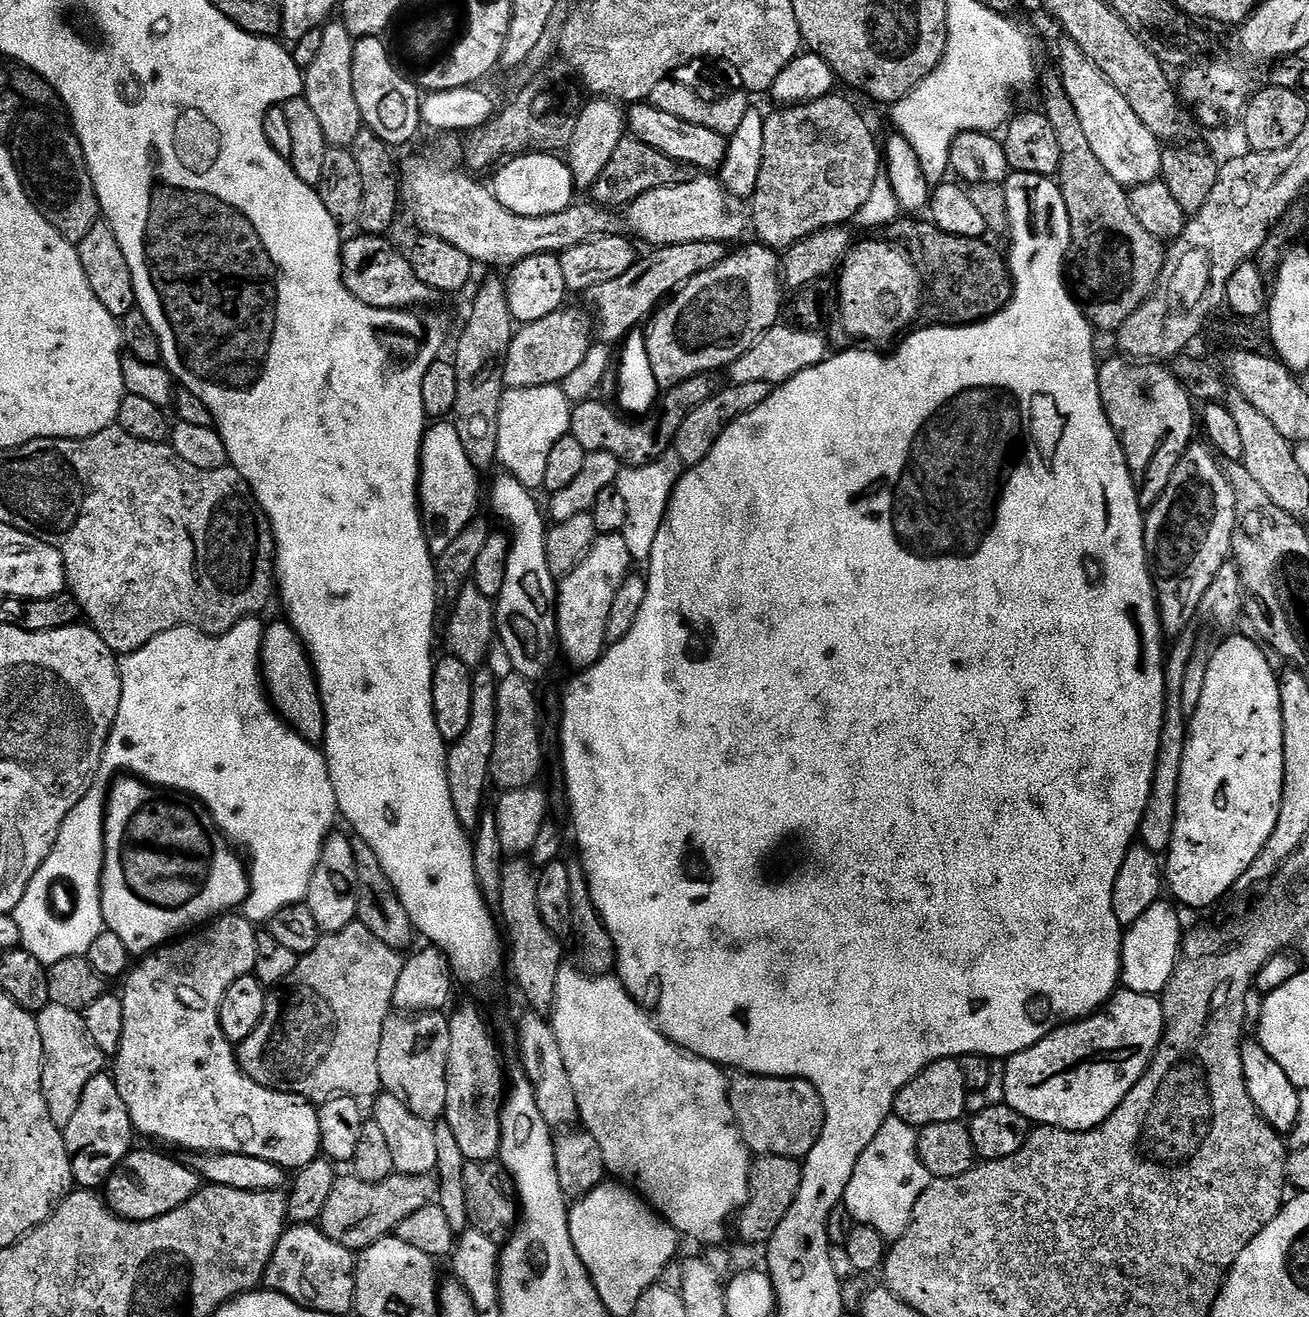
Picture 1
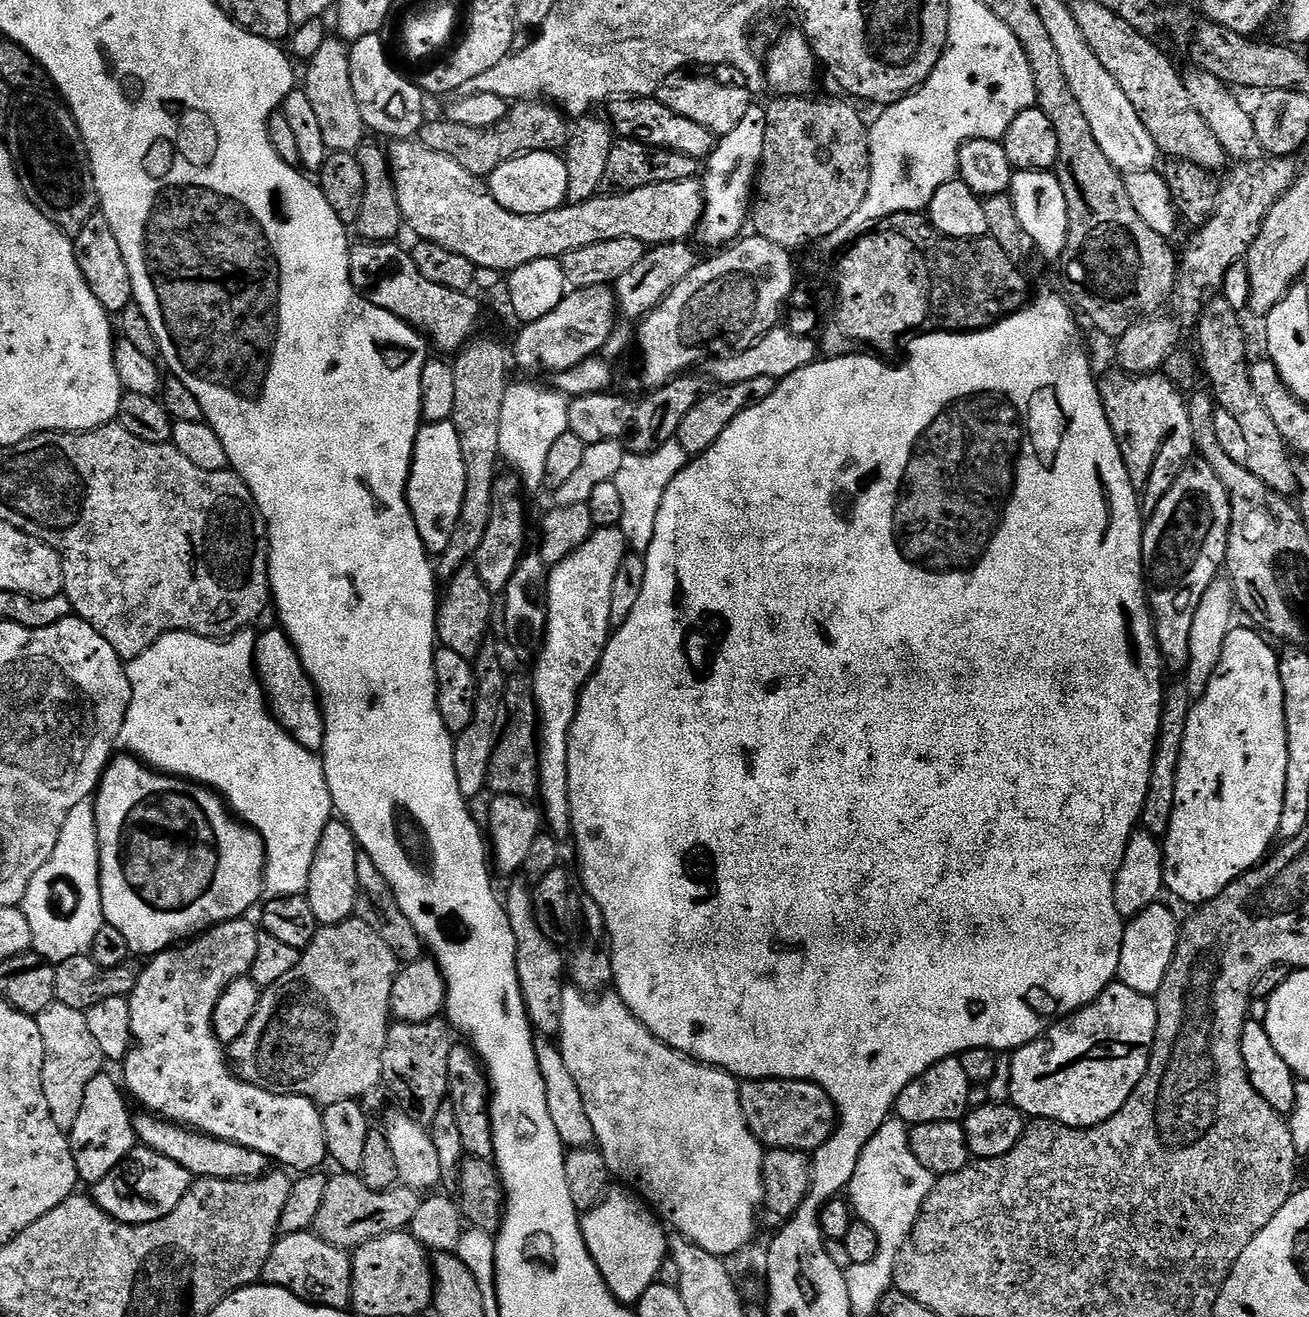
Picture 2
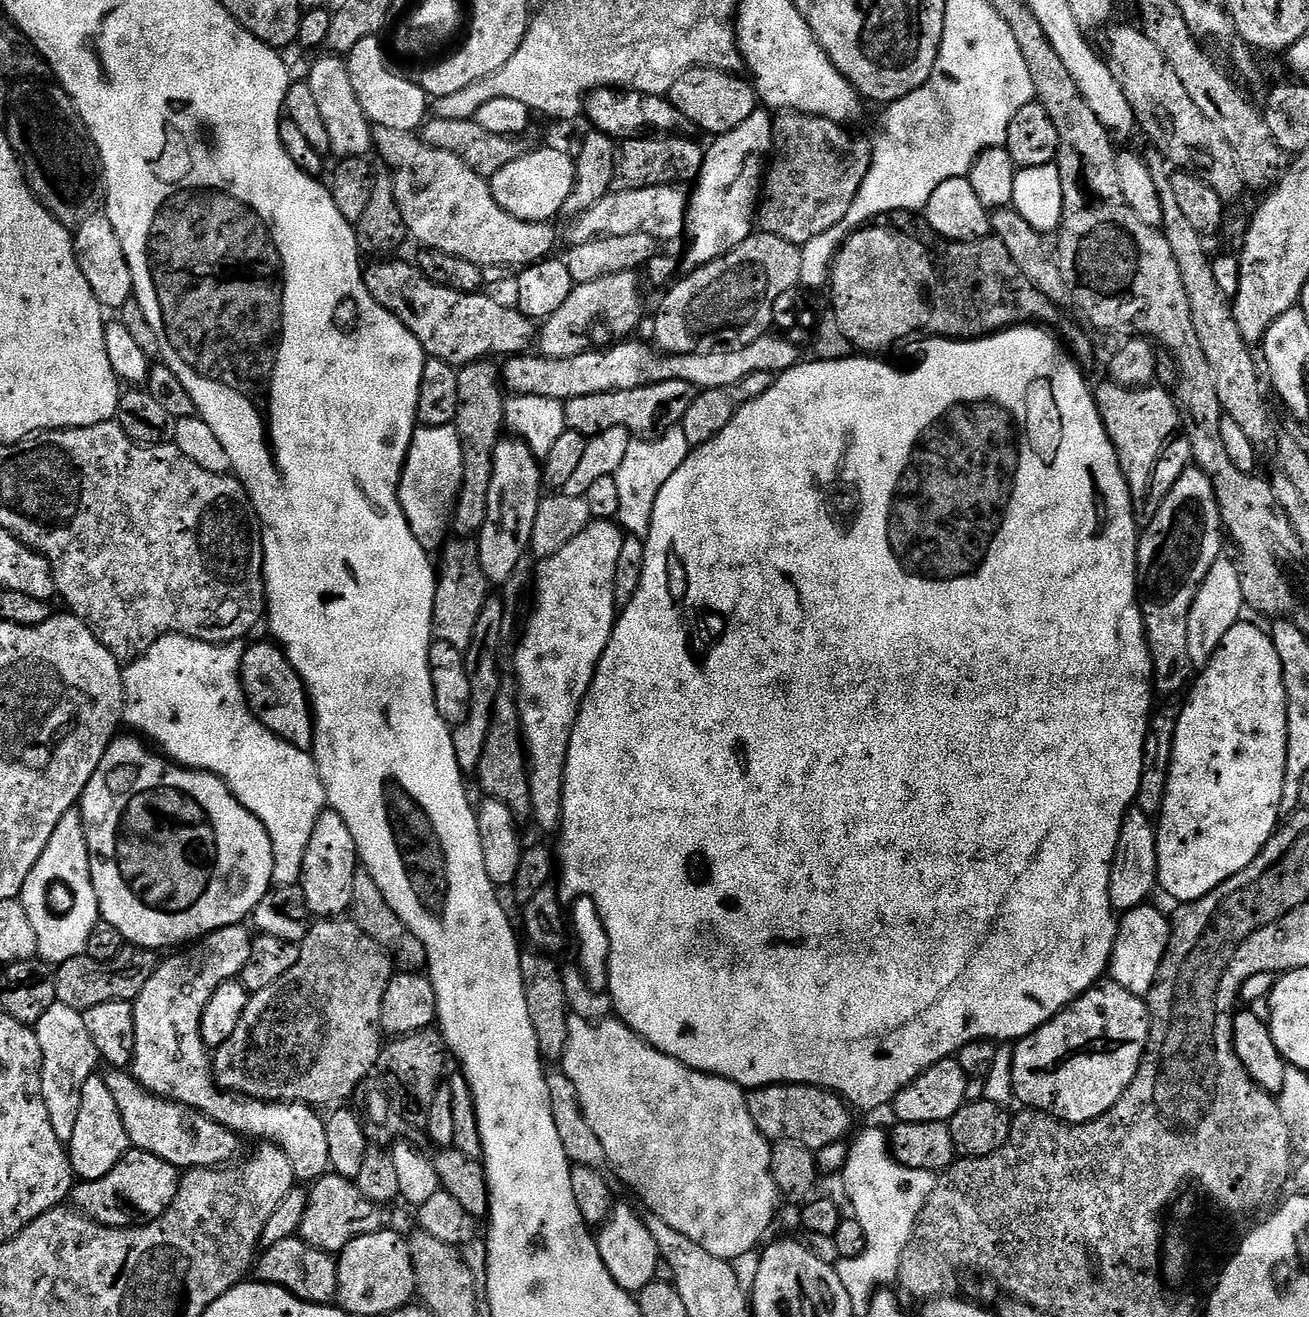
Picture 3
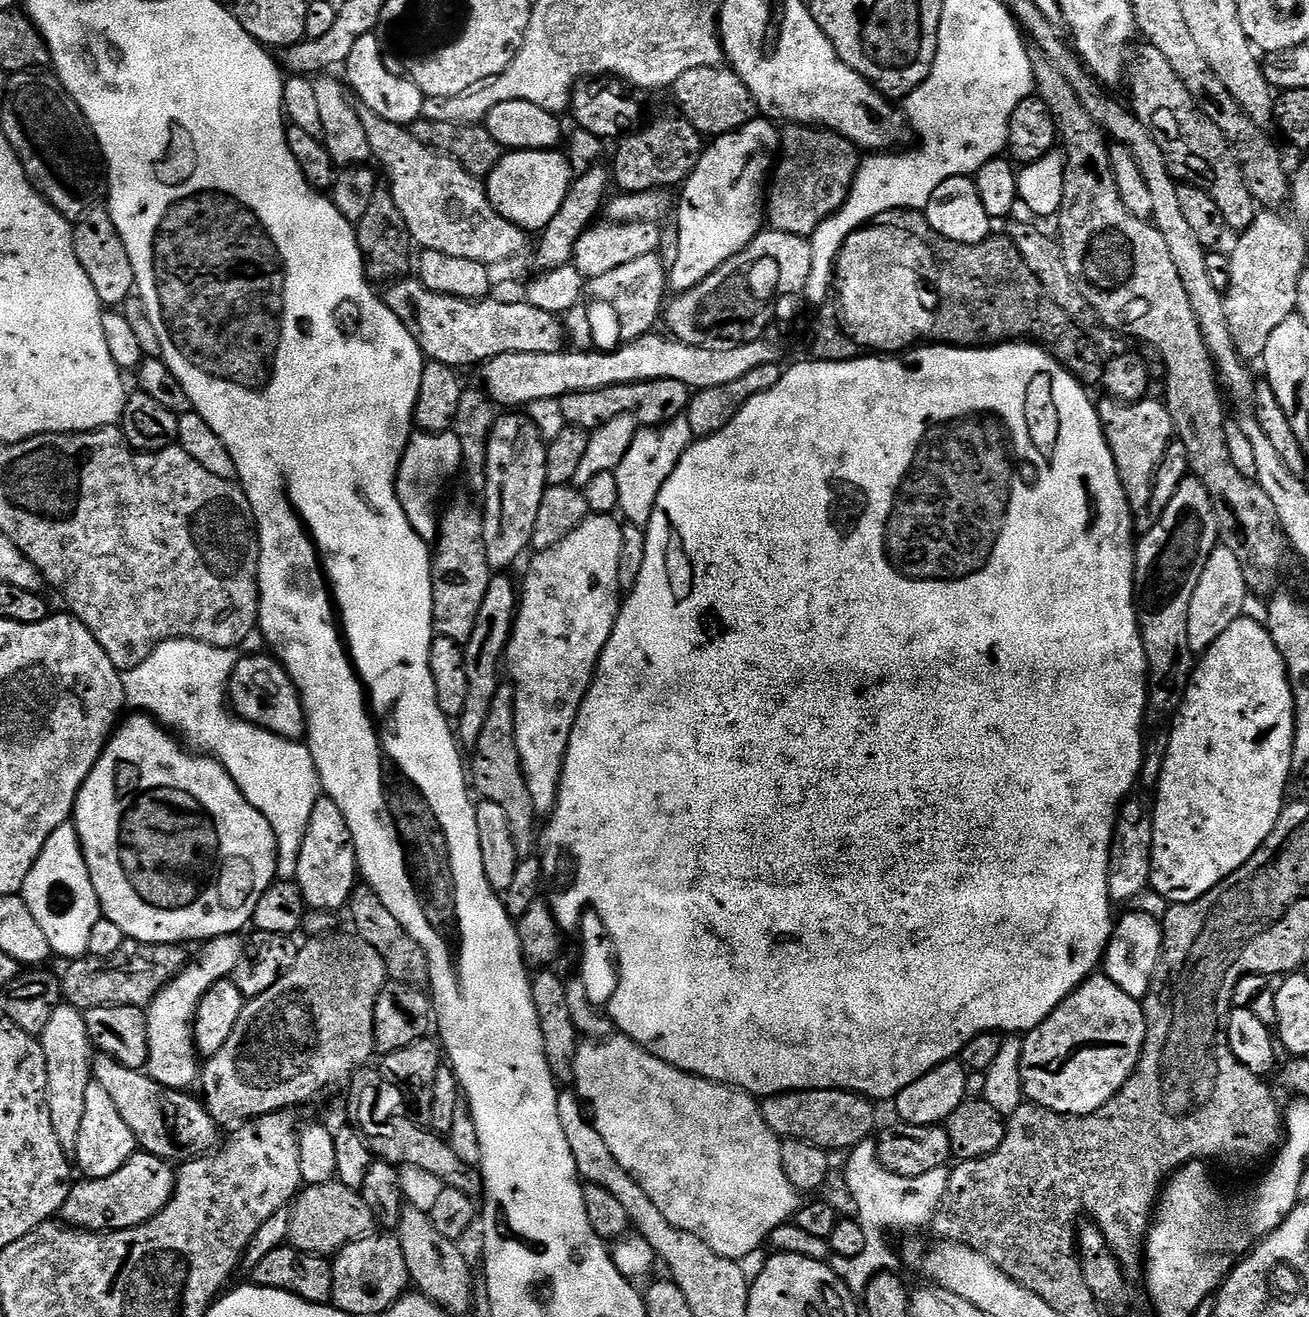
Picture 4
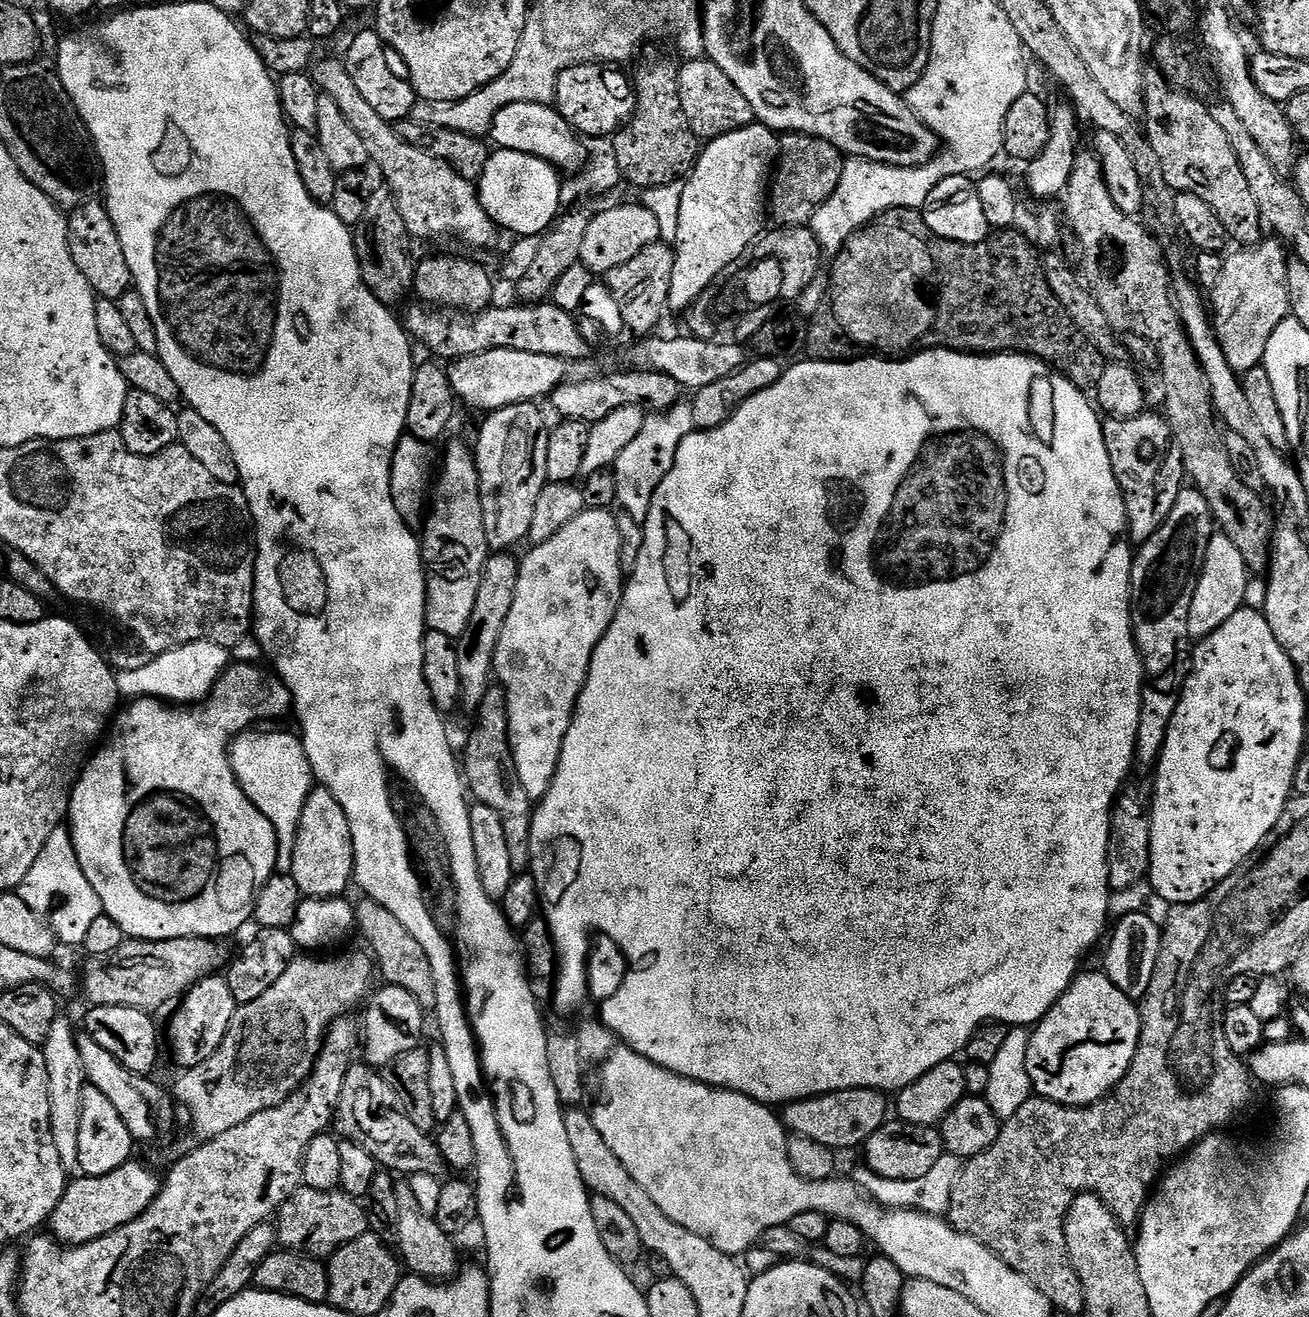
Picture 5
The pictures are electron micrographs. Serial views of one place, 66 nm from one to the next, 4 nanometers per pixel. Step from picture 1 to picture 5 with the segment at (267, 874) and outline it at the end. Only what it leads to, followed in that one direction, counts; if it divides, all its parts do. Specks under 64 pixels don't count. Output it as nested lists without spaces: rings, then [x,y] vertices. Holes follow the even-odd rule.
[[[209,640],[178,646],[160,656],[154,656],[138,670],[125,670],[117,675],[118,690],[124,698],[163,700],[173,706],[196,706],[208,699],[212,688],[230,663],[229,649]],[[249,730],[233,739],[230,745],[232,769],[244,796],[250,798],[250,802],[258,806],[258,810],[262,810],[266,818],[270,818],[276,831],[276,842],[280,845],[276,867],[281,873],[288,874],[292,870],[292,855],[302,810],[314,787],[312,767],[299,735],[256,731],[260,730]]]

